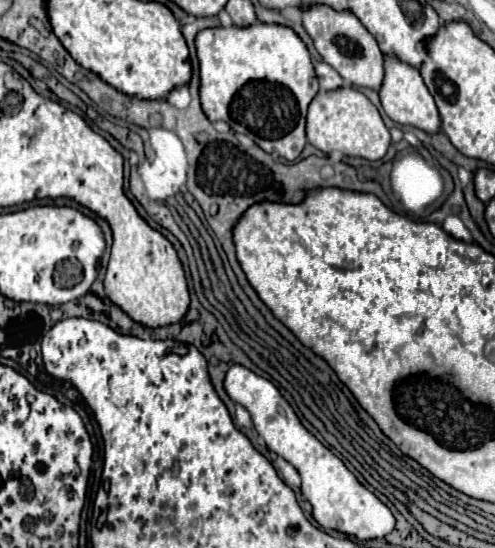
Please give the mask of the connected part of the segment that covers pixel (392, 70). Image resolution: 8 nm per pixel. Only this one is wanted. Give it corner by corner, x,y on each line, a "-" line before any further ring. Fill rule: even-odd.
386,57
386,79
380,87
380,101
386,111
386,115
398,123
398,125
410,125
416,129
422,129
426,133
438,133
440,131
440,113
434,103
434,97
430,95
428,87
422,81
422,75
418,69
410,67
408,63
402,63
396,57

